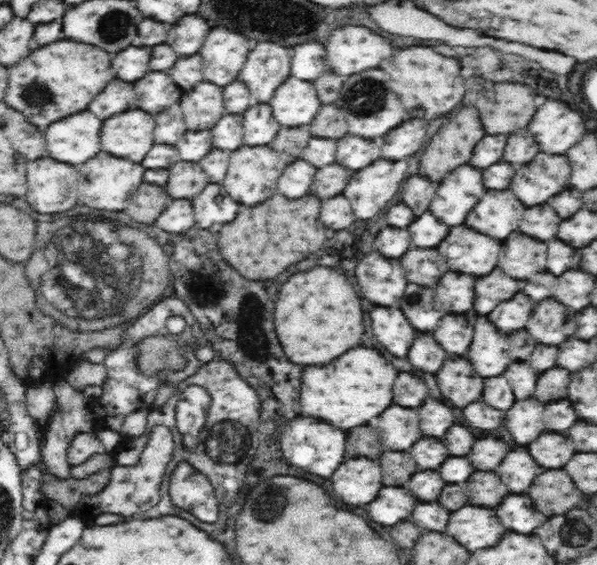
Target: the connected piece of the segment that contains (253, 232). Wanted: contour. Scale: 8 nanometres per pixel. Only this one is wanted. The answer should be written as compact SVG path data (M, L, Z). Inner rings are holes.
M275 194L253 208L245 208L241 204L237 216L219 232L217 248L221 258L245 278L267 280L283 272L287 266L305 260L305 256L319 250L325 240L325 228L319 222L317 196L289 200L281 194Z

